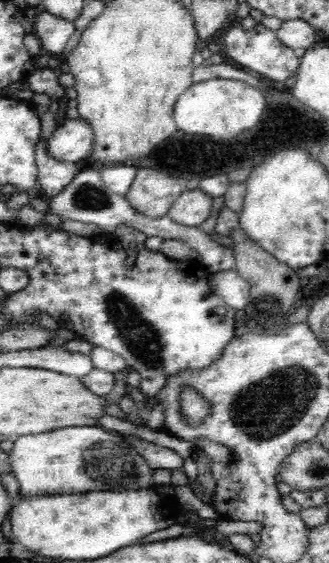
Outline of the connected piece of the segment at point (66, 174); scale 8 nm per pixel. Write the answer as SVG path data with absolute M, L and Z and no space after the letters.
M42 137L35 145L35 163L39 181L37 193L47 201L64 191L79 173L76 163L53 159L48 154L47 140Z

